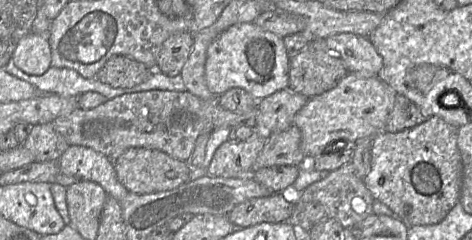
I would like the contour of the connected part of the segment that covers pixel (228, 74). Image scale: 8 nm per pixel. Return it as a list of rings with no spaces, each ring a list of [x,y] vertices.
[[[239,23],[222,32],[208,47],[205,61],[205,80],[213,95],[219,96],[231,88],[242,88],[257,101],[288,88],[289,56],[283,39],[265,31],[255,23]]]

